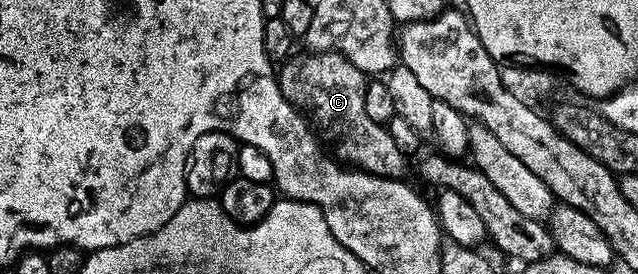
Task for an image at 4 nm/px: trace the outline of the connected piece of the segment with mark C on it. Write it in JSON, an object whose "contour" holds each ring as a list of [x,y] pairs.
{"contour":[[[314,50],[309,54],[299,60],[287,59],[277,73],[278,85],[288,102],[305,114],[327,141],[330,139],[338,147],[337,155],[343,161],[373,176],[405,177],[407,153],[393,141],[387,125],[372,122],[364,111],[367,73],[361,72],[337,50]]]}

